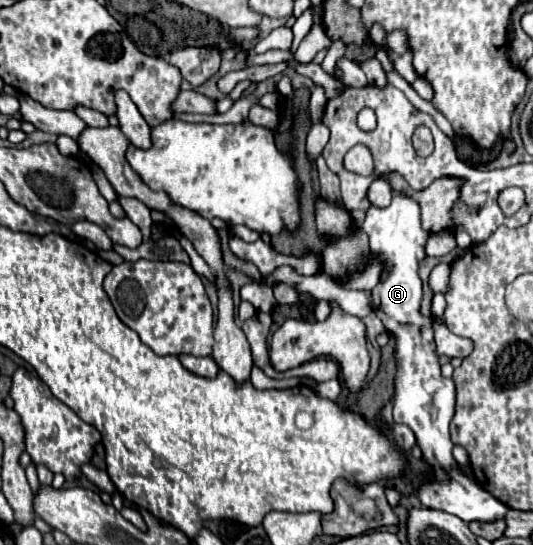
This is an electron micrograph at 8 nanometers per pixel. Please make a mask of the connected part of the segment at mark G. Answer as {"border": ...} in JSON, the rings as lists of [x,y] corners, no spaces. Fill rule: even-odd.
{"border":[[[393,191],[393,201],[385,209],[367,211],[363,231],[369,235],[371,253],[379,255],[383,263],[383,279],[373,287],[373,309],[383,321],[387,333],[395,339],[395,393],[393,393],[393,419],[413,429],[423,459],[433,467],[435,481],[419,489],[419,501],[427,509],[439,509],[459,517],[465,523],[481,521],[493,523],[505,519],[507,507],[491,493],[483,491],[473,479],[457,469],[451,455],[453,443],[449,439],[449,421],[455,411],[455,385],[453,379],[441,375],[439,355],[433,339],[433,325],[443,323],[441,317],[427,317],[421,313],[423,283],[419,277],[419,263],[427,257],[425,243],[427,231],[421,229],[419,205]]]}

